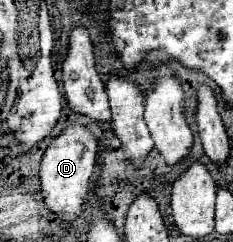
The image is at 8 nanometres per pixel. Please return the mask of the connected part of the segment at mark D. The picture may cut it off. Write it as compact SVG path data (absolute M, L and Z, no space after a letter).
M69 124L61 136L53 138L51 146L43 156L41 172L39 172L43 200L49 212L57 214L63 222L73 222L85 210L89 180L95 168L95 156L97 156L97 140L85 126L79 124Z

